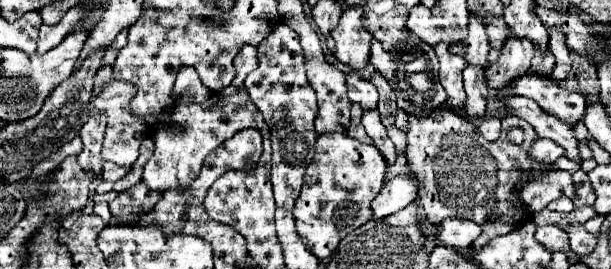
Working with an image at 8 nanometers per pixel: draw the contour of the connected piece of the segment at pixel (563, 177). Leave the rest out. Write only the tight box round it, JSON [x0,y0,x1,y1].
[520,172,574,212]

